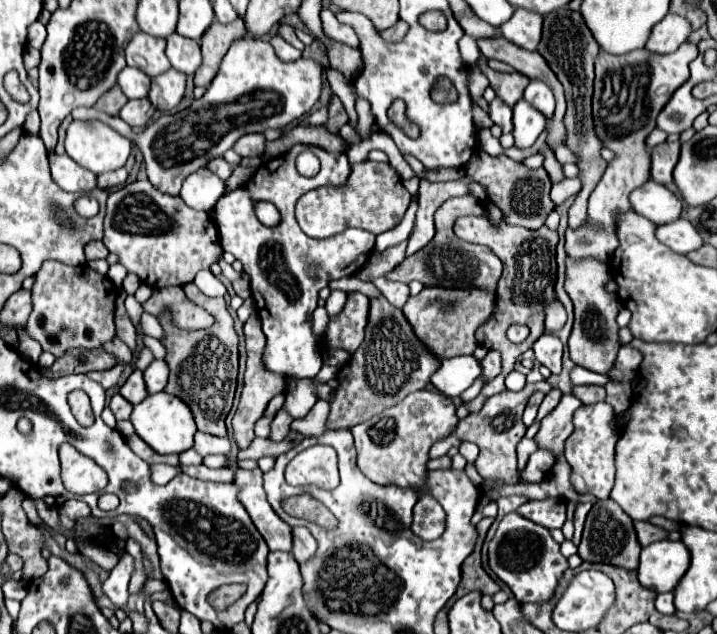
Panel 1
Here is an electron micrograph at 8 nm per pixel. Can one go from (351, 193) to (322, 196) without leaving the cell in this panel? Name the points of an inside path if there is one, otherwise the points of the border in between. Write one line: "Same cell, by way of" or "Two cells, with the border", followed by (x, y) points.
Same cell, by way of (337, 195)

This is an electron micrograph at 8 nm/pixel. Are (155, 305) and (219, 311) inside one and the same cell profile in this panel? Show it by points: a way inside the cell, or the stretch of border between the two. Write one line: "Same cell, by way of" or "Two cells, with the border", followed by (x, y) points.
Two cells, with the border (159, 318), (162, 315), (169, 315), (172, 324), (185, 331), (205, 330), (214, 325), (215, 317), (206, 309), (195, 305), (185, 295), (183, 288)

